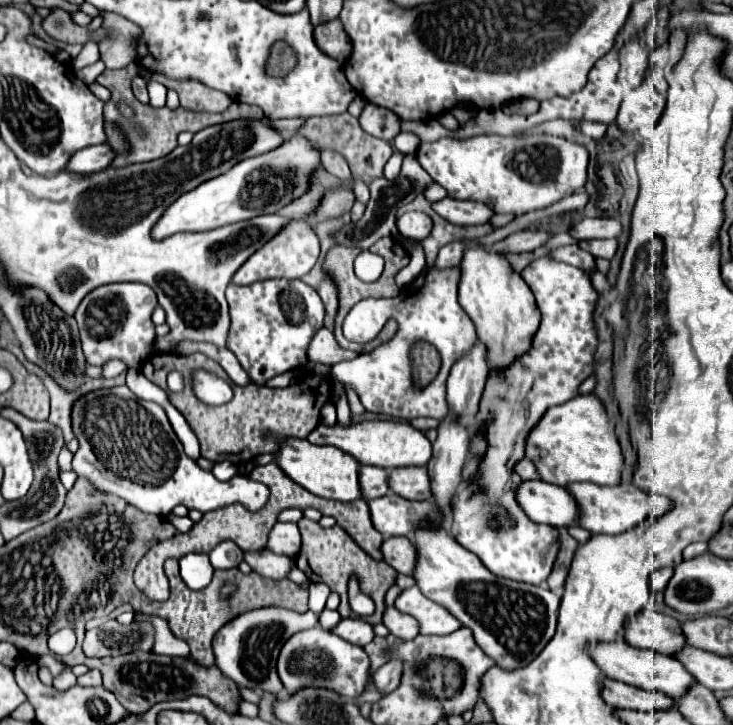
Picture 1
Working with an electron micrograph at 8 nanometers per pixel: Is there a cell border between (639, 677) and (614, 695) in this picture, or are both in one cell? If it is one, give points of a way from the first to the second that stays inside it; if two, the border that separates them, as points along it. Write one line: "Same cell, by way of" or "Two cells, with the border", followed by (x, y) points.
Two cells, with the border (606, 678), (613, 679), (613, 681), (620, 681), (626, 683), (627, 685), (632, 685), (633, 687), (648, 689), (649, 691), (658, 691), (676, 700)

